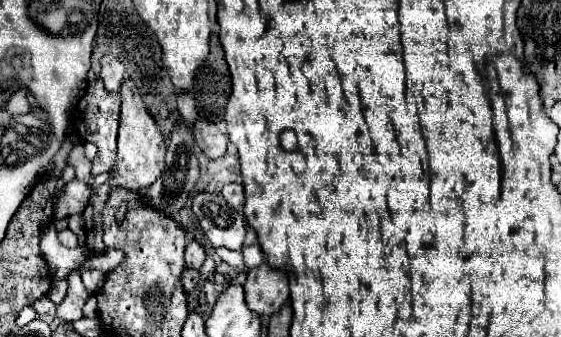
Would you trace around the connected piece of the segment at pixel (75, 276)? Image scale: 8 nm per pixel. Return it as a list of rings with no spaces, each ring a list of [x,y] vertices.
[[[71,273],[69,279],[67,279],[67,283],[69,283],[67,297],[65,297],[63,303],[57,305],[57,317],[61,321],[69,321],[69,315],[81,315],[81,307],[93,295],[91,291],[85,289],[79,273]]]

